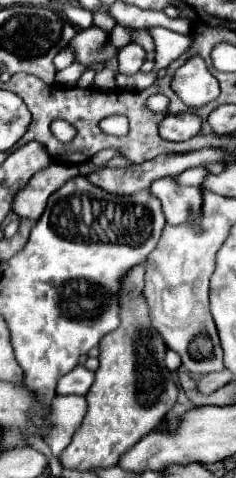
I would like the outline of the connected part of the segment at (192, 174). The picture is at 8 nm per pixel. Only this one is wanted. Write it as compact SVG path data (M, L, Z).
M197 166L197 168L185 170L181 176L177 176L177 180L187 186L201 186L203 180L207 178L207 174L209 174L209 170L205 166Z

